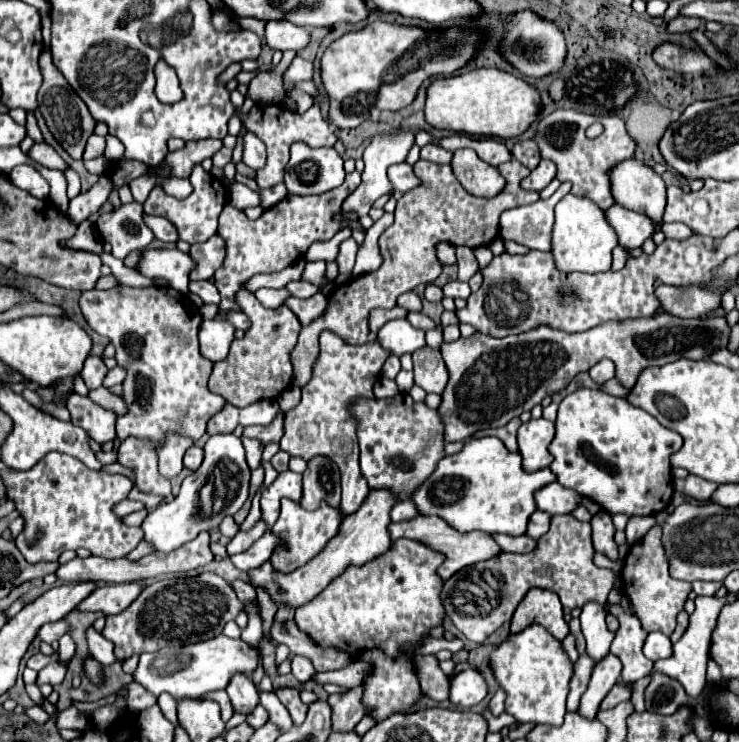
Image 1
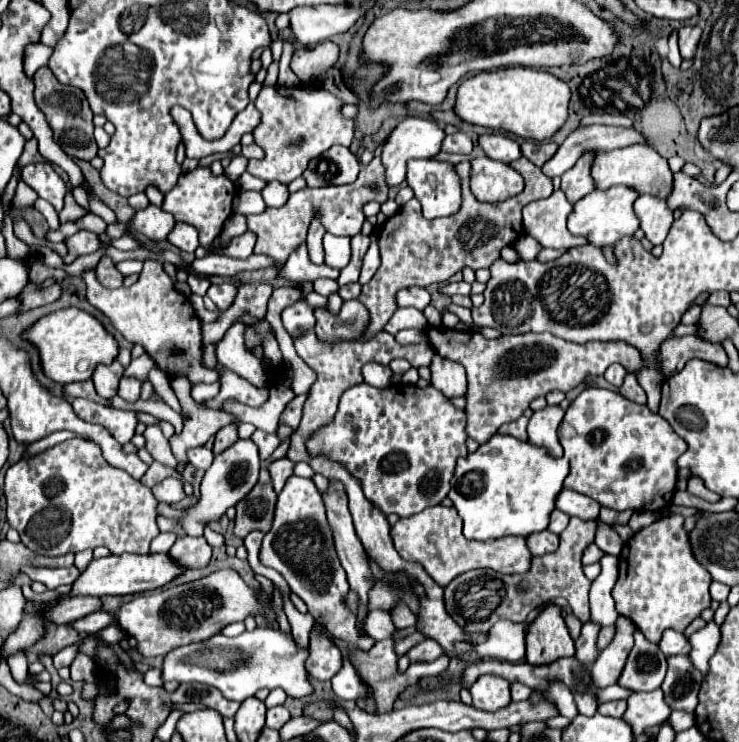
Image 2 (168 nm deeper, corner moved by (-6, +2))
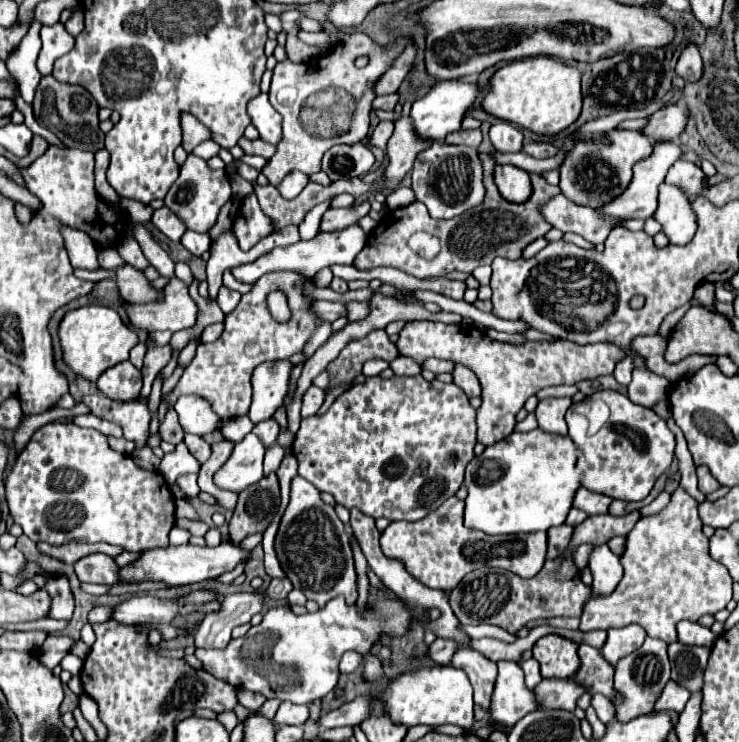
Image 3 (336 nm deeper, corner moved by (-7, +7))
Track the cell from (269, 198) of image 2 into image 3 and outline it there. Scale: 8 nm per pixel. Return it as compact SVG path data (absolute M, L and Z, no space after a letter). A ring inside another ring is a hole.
M295 170L295 172L287 174L285 180L283 180L277 188L279 188L281 196L285 196L285 198L295 198L295 196L305 188L307 182L309 182L307 176L305 176L303 172L297 172L297 170Z

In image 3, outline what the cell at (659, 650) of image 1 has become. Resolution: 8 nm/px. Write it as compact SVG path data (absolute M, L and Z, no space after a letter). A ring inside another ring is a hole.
M683 620L677 624L677 632L679 632L679 642L687 644L687 646L713 646L713 642L717 640L717 636L701 626L699 622L691 622L691 620Z

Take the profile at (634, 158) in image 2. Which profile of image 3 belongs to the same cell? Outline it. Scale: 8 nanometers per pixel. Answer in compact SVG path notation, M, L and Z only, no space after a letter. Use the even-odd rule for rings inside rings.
M615 128L607 132L607 144L605 142L579 142L575 144L573 150L567 152L563 166L559 168L561 180L559 188L565 198L579 206L589 206L597 208L603 206L605 202L611 202L617 198L631 182L633 178L633 164L643 160L653 152L653 142L635 130L623 130Z

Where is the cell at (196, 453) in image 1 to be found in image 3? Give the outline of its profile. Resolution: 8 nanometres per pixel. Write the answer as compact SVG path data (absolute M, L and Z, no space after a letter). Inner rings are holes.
M187 434L185 436L185 446L187 446L187 450L203 464L205 460L209 460L209 456L211 456L211 446L201 438L201 436L193 436L193 434Z

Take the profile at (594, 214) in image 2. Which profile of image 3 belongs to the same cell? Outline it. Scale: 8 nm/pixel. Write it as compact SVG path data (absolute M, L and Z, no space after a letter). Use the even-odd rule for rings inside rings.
M667 140L655 142L653 154L649 154L649 158L645 158L645 160L641 160L633 166L633 180L631 180L629 188L619 198L605 204L597 212L615 216L619 220L629 220L629 218L647 220L649 216L653 216L655 210L657 210L657 190L663 184L663 180L667 176L667 170L673 166L673 162L677 162L681 158L681 154L683 154L683 150L681 150L681 144L677 144L677 142L667 142Z

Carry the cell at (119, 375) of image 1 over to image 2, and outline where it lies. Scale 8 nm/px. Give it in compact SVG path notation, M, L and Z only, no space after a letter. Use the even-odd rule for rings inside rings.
M142 355L142 357L134 359L134 361L124 369L124 377L134 377L134 379L140 379L140 381L146 381L152 367L154 367L154 361L152 361L148 355Z

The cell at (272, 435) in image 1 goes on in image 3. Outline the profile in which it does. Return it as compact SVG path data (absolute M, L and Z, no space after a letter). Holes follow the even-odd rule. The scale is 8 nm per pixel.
M311 386L311 388L305 392L305 396L303 396L301 416L303 416L303 418L307 418L307 416L317 414L317 412L319 412L319 408L323 406L323 402L325 402L325 396L327 396L327 392L325 392L325 390L321 390L321 388L317 388L317 386Z

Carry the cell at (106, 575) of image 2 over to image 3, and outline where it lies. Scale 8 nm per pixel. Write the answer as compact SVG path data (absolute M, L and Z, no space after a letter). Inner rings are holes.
M221 542L215 548L209 546L193 546L193 544L183 544L183 546L167 546L167 548L153 548L143 552L143 556L121 568L119 578L125 582L145 582L145 580L161 580L167 582L169 586L183 586L183 584L195 584L195 582L203 582L203 580L211 580L221 576L223 572L231 572L237 564L241 562L249 562L251 558L251 550L243 550L239 548L235 542Z

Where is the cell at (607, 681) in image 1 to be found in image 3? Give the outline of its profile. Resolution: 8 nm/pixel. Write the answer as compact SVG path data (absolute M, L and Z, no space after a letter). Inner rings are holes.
M629 624L625 628L611 628L607 630L607 642L601 648L601 654L607 662L617 664L623 656L631 654L633 650L639 650L645 636L645 630L637 624Z

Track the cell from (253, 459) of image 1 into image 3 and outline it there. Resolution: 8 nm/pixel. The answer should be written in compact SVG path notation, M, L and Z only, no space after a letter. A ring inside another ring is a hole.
M269 418L269 420L263 420L263 422L255 424L253 434L257 434L263 440L263 444L269 448L269 446L275 444L275 440L279 436L279 426L277 426L277 422L271 422L271 418Z

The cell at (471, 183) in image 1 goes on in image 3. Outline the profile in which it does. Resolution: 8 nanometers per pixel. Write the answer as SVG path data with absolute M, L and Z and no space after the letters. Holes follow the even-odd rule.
M511 164L495 168L495 184L497 184L501 196L509 202L521 204L521 202L527 202L529 194L533 194L529 174Z

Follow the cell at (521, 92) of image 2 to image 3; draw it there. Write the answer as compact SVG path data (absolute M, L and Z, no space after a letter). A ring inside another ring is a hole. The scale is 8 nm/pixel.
M547 56L505 64L493 74L491 90L483 98L485 112L541 136L555 136L569 128L579 118L581 106L581 70Z

